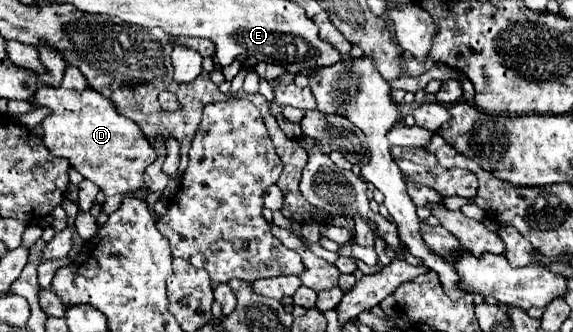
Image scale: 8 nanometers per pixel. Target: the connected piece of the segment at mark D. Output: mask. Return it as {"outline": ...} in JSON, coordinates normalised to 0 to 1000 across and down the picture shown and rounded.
{"outline":[[[119,199],[105,265],[73,259],[56,295],[63,319],[84,319],[94,337],[70,373],[80,446],[105,476],[115,476],[150,542],[161,542],[185,590],[209,578],[237,578],[251,560],[251,512],[276,476],[244,380],[216,355],[188,295],[154,259],[154,241]]]}

